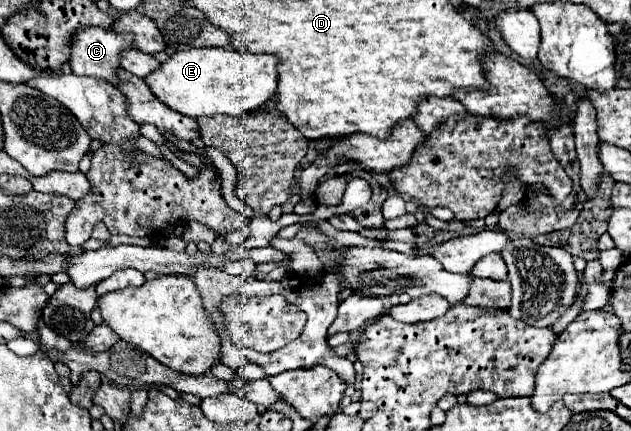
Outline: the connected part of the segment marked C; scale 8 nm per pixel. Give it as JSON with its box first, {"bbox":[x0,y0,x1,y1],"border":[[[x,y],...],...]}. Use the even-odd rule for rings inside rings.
{"bbox":[70,27,132,85],"border":[[[90,27],[90,29],[78,29],[70,41],[70,67],[74,75],[90,75],[90,77],[98,77],[104,81],[110,81],[114,85],[114,81],[118,83],[116,77],[116,69],[118,65],[118,57],[124,49],[132,47],[132,39],[130,33],[114,33],[112,29],[102,29],[102,27]]]}

